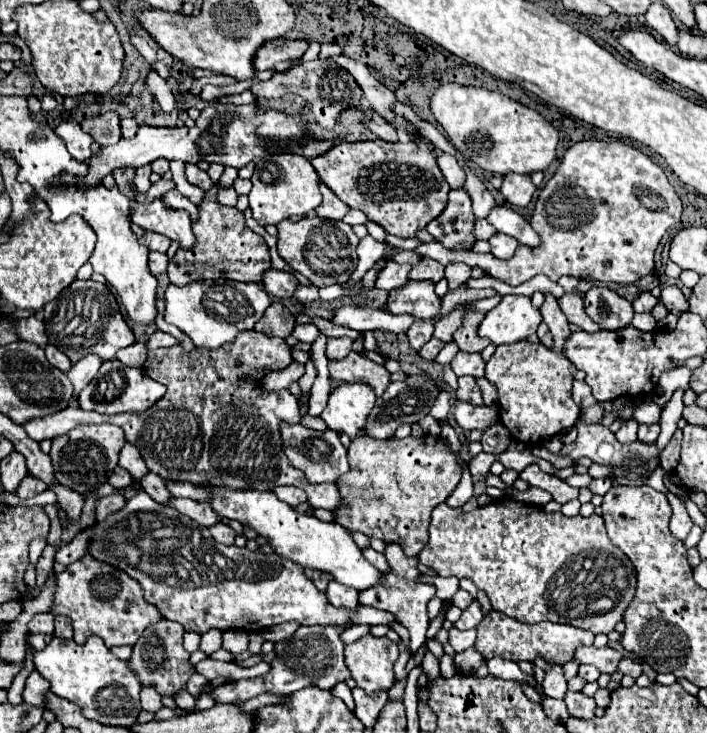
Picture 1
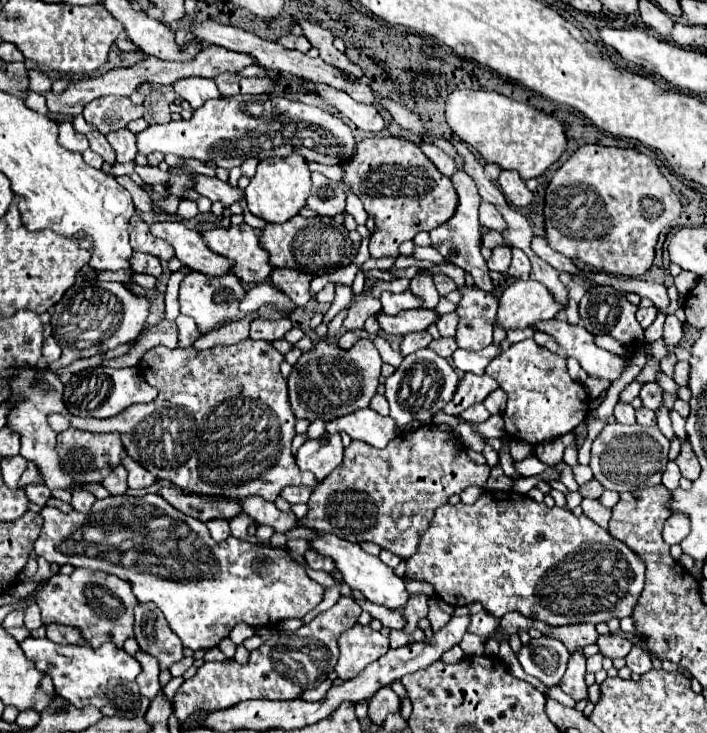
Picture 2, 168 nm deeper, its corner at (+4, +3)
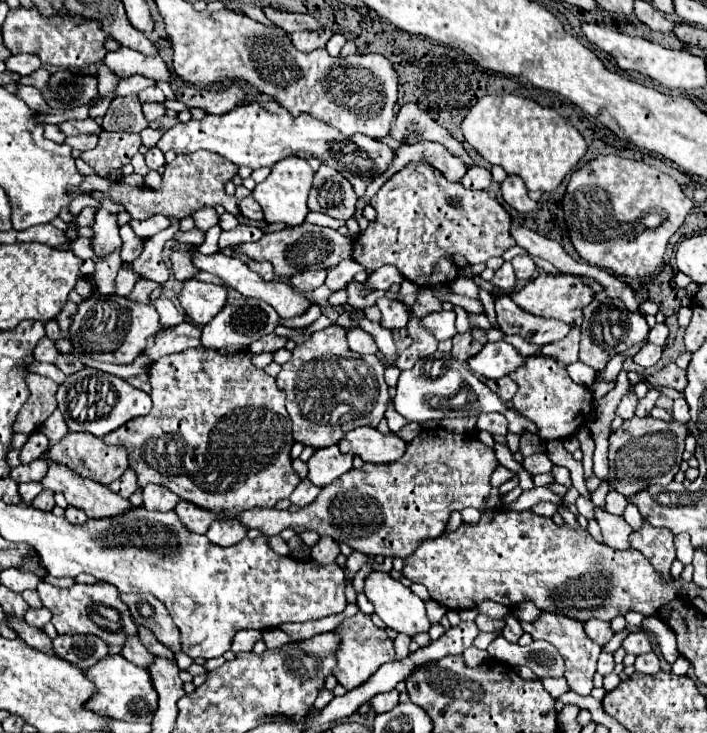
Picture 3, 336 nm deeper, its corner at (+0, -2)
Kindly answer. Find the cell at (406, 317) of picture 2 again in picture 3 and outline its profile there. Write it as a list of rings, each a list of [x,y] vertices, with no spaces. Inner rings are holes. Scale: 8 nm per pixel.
[[[440,311],[434,315],[426,315],[426,319],[420,319],[422,327],[428,327],[428,331],[438,339],[452,339],[456,335],[456,327],[454,327],[454,311]]]

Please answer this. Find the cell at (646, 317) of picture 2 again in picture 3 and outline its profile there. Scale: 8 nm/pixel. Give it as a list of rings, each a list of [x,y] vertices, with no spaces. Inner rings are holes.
[[[658,323],[648,333],[648,341],[654,343],[654,345],[664,345],[666,343],[666,337],[668,337],[668,327],[664,323]]]

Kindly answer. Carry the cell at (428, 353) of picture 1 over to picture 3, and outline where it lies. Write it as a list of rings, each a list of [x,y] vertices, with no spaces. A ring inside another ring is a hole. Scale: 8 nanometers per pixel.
[[[470,333],[454,335],[452,343],[454,343],[454,347],[452,347],[452,357],[458,359],[458,361],[462,361],[462,363],[468,361],[470,357],[474,357],[474,355],[482,349],[482,345],[480,345],[478,341],[474,341]]]

